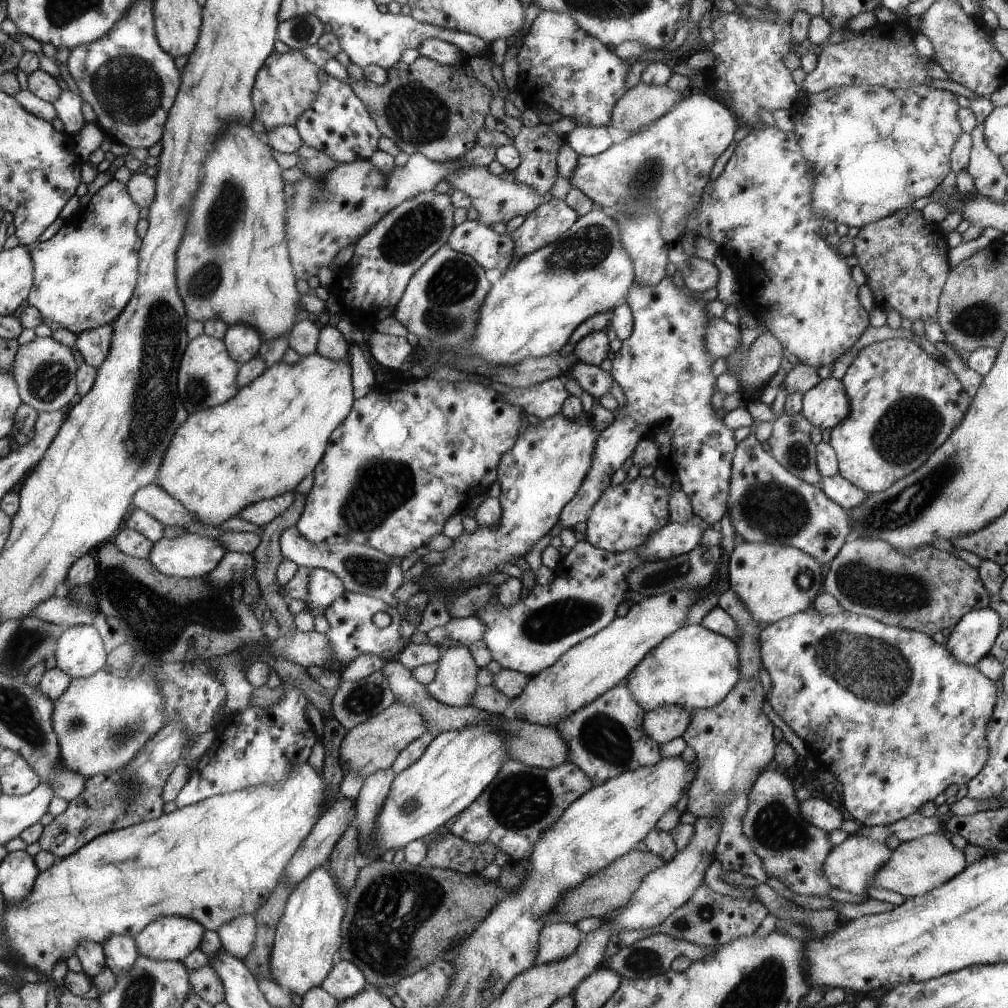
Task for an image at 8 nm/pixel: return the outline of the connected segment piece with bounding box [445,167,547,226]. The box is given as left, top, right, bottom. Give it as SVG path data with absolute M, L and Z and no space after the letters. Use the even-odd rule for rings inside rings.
M463 167L448 175L445 181L456 191L464 191L472 197L471 206L478 210L478 220L486 226L492 226L492 224L502 221L507 223L514 216L531 213L547 200L524 183L517 183L511 179L503 180L498 175L492 175L488 171L488 167Z

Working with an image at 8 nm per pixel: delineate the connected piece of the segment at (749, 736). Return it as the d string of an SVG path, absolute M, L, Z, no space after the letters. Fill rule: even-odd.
M740 678L718 705L707 709L692 709L691 724L682 736L694 750L696 764L700 766L700 774L696 776L696 782L692 782L692 790L687 792L690 798L686 812L692 812L697 818L721 812L719 841L713 852L713 861L705 874L705 883L721 895L732 896L737 893L722 881L723 874L728 871L753 876L758 884L766 883L769 879L763 860L755 853L743 831L743 816L747 811L750 789L768 762L773 760L777 745L774 739L775 726L761 709L765 696L759 678Z

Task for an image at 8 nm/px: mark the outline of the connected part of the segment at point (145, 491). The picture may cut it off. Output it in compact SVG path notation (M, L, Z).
M154 483L139 489L135 494L136 509L142 509L164 526L184 527L187 522L198 521L195 515L168 491Z

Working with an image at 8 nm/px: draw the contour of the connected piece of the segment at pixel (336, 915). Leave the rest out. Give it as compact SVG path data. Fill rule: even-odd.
M326 866L315 868L295 886L275 930L269 964L274 982L288 993L301 997L310 989L322 986L343 946L342 918L345 915L334 874Z

